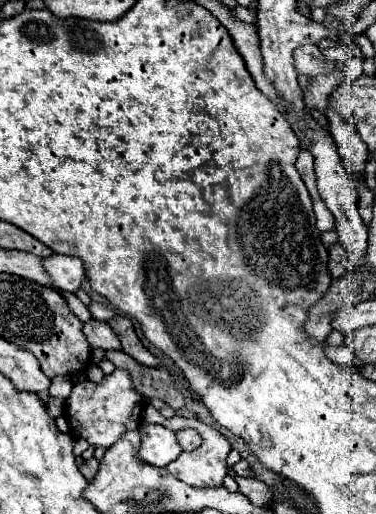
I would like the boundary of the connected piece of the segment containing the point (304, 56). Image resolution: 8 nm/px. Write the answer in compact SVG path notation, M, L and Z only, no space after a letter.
M303 45L295 49L295 69L297 73L305 75L321 75L323 67L327 67L327 59L323 59L323 53L317 45Z

